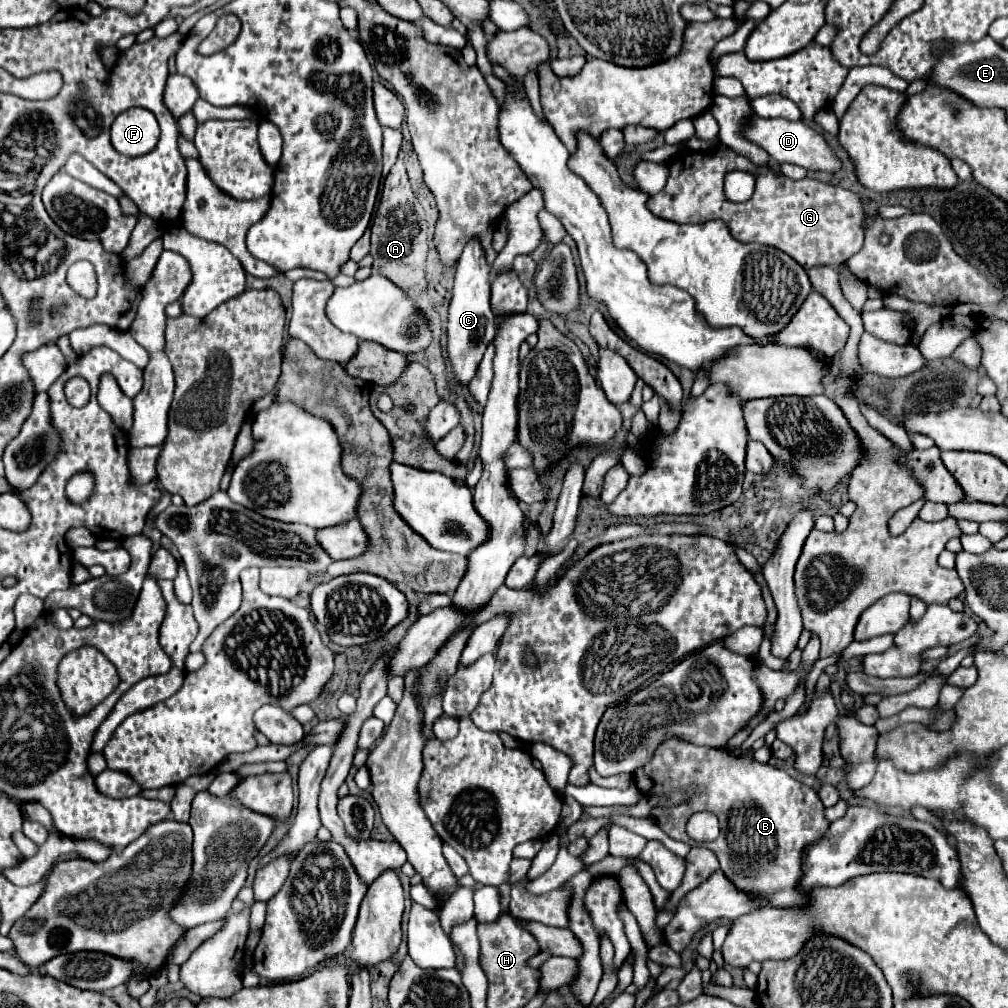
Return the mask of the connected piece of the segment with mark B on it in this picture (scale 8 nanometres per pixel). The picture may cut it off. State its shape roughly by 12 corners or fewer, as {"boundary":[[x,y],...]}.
{"boundary":[[668,739],[642,793],[698,785],[650,819],[770,907],[804,907],[802,853],[830,821],[818,793],[726,749]]}

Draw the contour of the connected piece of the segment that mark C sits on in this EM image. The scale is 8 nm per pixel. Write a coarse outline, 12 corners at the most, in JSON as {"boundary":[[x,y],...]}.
{"boundary":[[478,239],[456,263],[448,355],[468,385],[492,343],[490,271]]}

